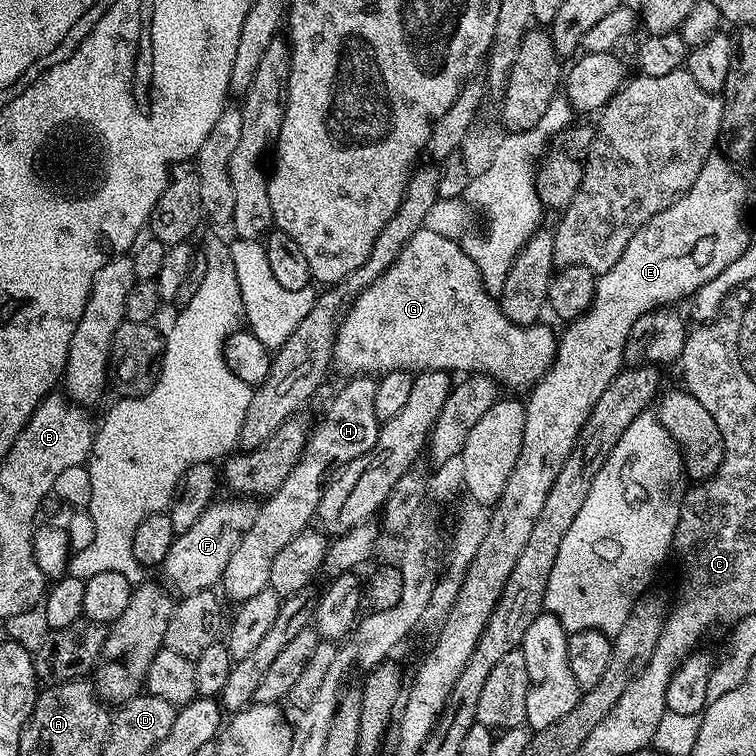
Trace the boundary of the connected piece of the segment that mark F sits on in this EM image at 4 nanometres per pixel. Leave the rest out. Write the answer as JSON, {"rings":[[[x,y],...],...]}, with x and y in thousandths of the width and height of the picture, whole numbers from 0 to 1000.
{"rings":[[[291,659],[279,667],[262,685],[262,690],[257,690],[257,696],[246,701],[246,706],[234,709],[233,716],[225,722],[225,733],[220,733],[214,747],[214,758],[217,757],[218,762],[216,766],[234,784],[238,782],[239,790],[284,779],[296,766],[299,743],[304,743],[304,733],[310,733],[325,701],[336,696],[336,685],[341,676],[340,668],[328,659],[302,660],[307,661]]]}

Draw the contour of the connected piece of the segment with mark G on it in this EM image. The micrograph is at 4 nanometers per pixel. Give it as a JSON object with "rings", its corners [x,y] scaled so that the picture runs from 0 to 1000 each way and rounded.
{"rings":[[[571,299],[556,302],[553,310],[548,310],[548,315],[542,315],[542,320],[537,320],[532,336],[526,336],[526,341],[516,352],[516,357],[511,357],[511,362],[505,362],[505,368],[500,368],[489,378],[484,378],[484,384],[479,384],[479,389],[474,389],[471,398],[460,406],[460,411],[451,422],[444,438],[444,451],[439,463],[443,485],[446,488],[450,485],[452,491],[460,492],[455,495],[507,495],[521,489],[532,489],[546,495],[563,491],[589,491],[594,495],[603,492],[608,492],[607,495],[644,495],[665,512],[667,508],[672,513],[693,513],[692,516],[701,516],[706,512],[722,495],[722,489],[728,489],[730,476],[735,472],[737,440],[734,438],[730,440],[720,430],[720,426],[710,426],[697,431],[675,426],[669,421],[669,415],[664,415],[657,393],[648,390],[643,384],[636,351],[631,345],[628,349],[614,333],[618,332],[611,324],[604,317],[590,315],[586,306],[578,304],[575,307]]]}

